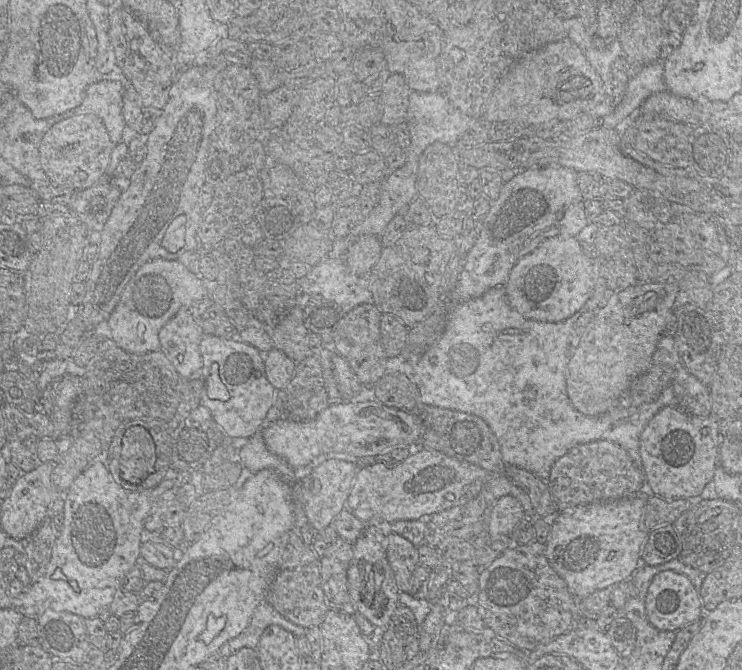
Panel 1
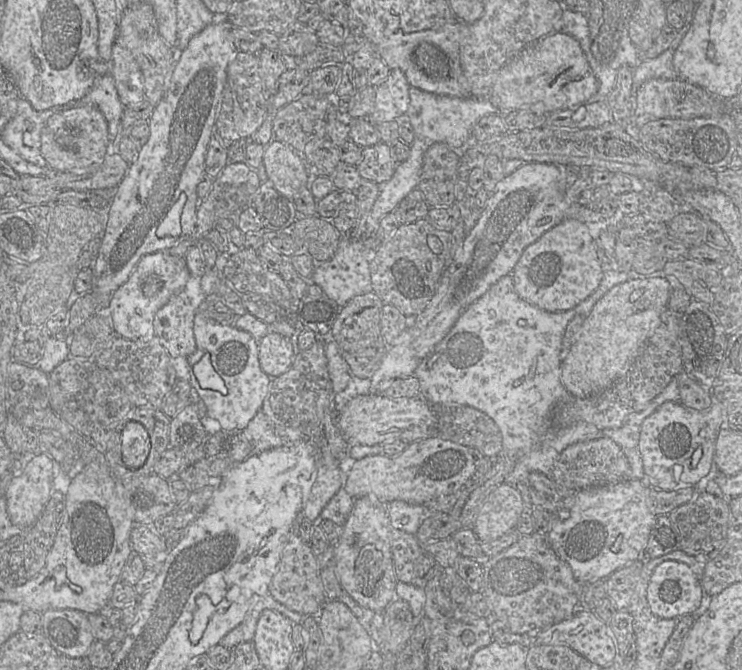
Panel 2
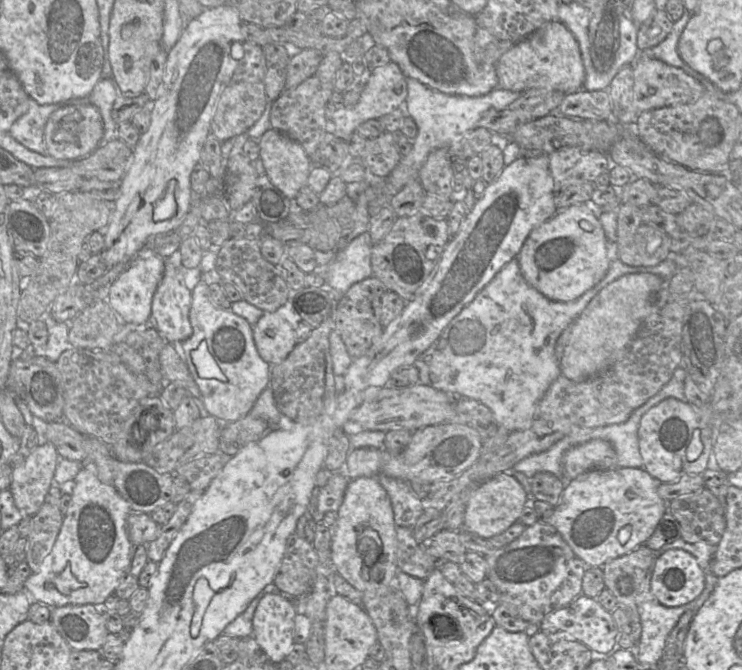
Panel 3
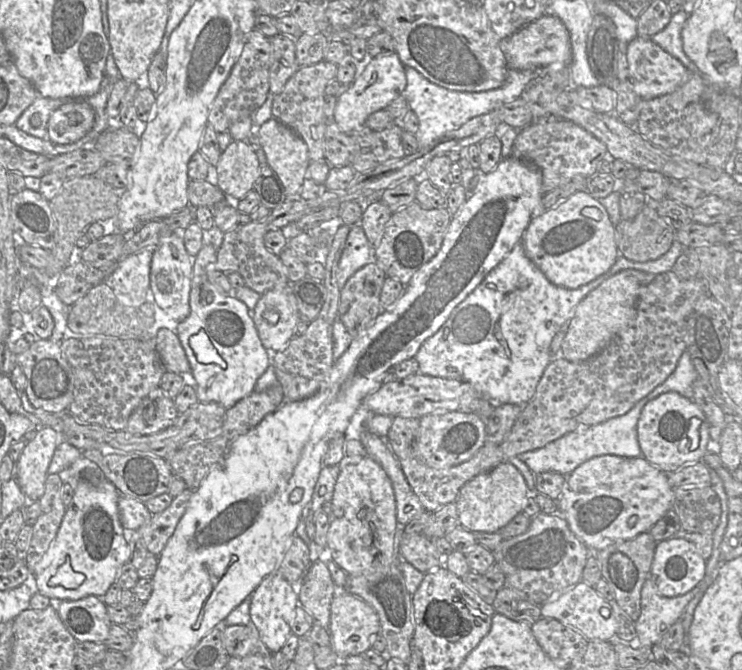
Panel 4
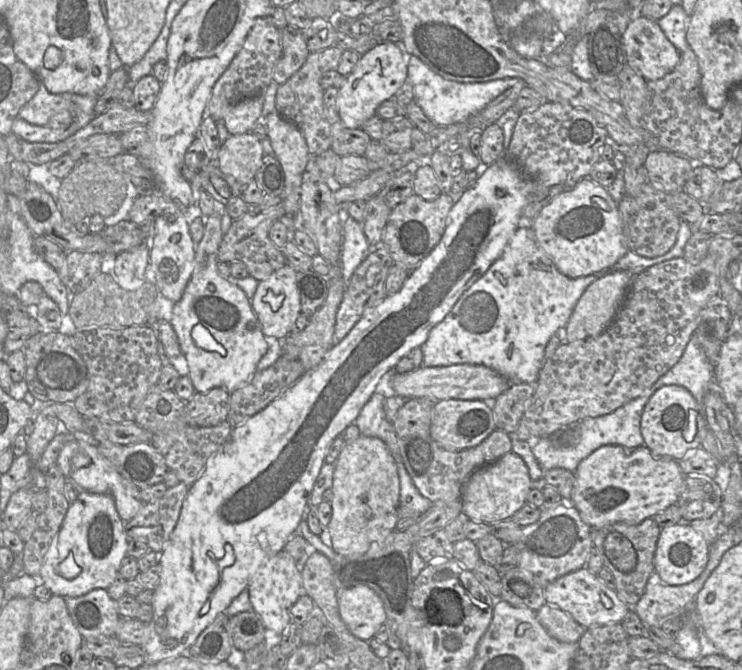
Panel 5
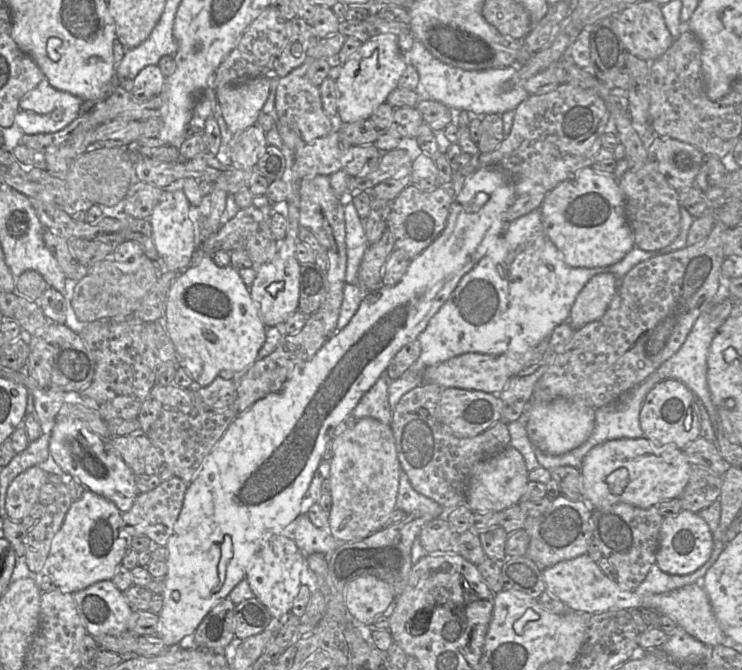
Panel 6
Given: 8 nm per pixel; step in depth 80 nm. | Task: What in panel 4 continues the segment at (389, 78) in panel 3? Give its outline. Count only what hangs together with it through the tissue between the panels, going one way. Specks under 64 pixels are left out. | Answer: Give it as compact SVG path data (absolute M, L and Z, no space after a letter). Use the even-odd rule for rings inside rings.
M395 51L382 53L369 60L362 73L355 78L344 93L337 97L335 121L338 127L345 133L363 129L367 118L372 113L386 109L393 100L404 93L406 84L405 66Z

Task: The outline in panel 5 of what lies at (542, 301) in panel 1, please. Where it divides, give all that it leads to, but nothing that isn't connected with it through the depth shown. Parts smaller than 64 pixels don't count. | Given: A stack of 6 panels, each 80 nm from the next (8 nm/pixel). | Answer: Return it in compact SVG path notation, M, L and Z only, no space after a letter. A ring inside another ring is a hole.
M589 176L544 206L532 221L532 230L538 247L569 278L609 270L628 251L618 204Z

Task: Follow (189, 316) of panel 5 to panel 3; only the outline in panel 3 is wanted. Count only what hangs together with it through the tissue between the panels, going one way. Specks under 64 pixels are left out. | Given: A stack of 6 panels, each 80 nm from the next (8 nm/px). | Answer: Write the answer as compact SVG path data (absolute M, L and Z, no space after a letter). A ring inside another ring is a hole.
M202 279L191 294L190 323L192 335L181 346L207 413L221 423L250 414L260 394L271 387L271 366L258 353L253 327L231 309L216 308Z

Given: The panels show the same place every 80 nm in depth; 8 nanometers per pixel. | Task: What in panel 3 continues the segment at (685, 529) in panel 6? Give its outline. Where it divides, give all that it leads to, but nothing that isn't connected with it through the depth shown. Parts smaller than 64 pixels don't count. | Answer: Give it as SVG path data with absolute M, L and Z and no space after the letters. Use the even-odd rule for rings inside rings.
M667 549L655 559L651 592L666 607L696 600L705 586L705 571L695 557L683 549Z

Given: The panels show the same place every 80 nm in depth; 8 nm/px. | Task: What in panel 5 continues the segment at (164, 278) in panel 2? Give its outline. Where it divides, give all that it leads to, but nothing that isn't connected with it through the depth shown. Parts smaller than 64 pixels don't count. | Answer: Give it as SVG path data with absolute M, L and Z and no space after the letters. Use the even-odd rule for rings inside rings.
M146 239L140 246L121 252L115 256L112 269L117 282L128 290L138 289L146 280L149 264L149 243Z

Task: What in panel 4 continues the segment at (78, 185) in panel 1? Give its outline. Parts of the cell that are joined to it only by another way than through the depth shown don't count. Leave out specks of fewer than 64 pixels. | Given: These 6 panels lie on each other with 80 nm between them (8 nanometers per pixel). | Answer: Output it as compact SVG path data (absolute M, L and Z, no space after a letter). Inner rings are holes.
M73 100L49 117L47 132L55 144L72 144L83 139L93 128L95 114L85 100Z

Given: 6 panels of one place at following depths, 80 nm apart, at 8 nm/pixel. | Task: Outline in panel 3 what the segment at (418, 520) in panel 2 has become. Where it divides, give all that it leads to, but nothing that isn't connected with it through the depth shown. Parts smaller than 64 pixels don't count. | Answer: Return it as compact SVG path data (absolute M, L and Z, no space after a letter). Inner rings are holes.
M384 474L377 475L377 479L388 493L396 526L412 530L424 512L421 501L405 481Z

